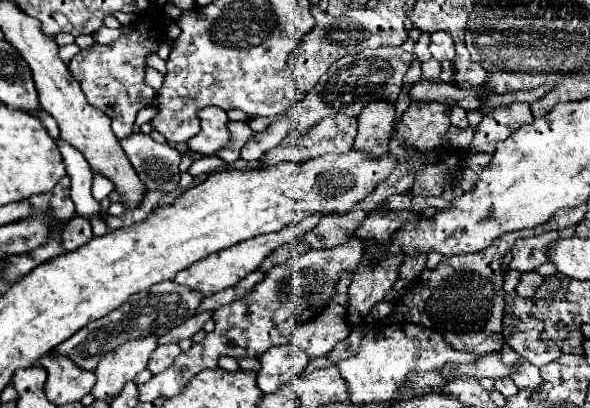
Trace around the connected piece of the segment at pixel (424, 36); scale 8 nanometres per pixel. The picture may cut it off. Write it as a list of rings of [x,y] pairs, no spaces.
[[[422,32],[420,38],[418,38],[418,42],[416,42],[416,46],[414,46],[414,56],[418,60],[422,60],[422,62],[426,62],[426,60],[432,58],[430,56],[430,50],[428,50],[428,42],[430,42],[430,34],[428,32]]]

